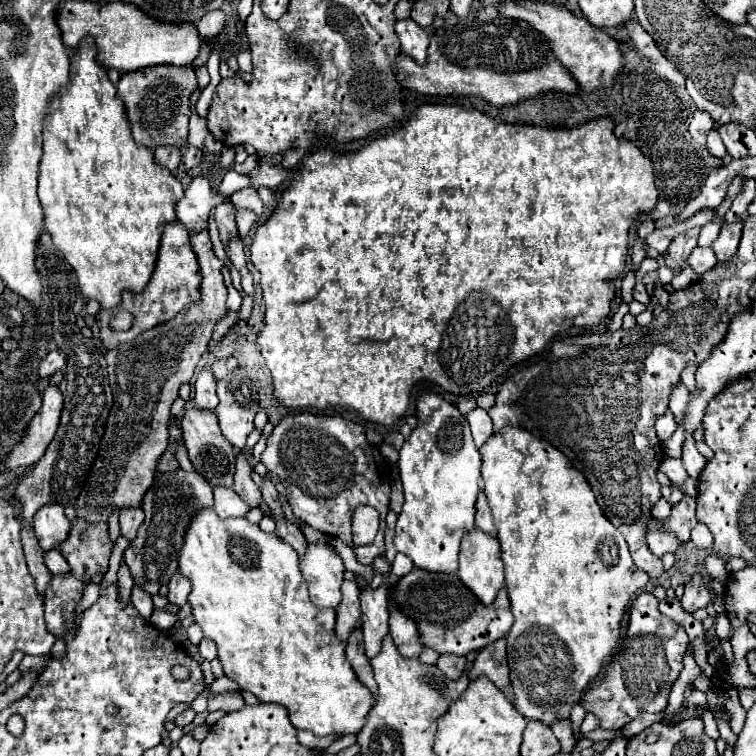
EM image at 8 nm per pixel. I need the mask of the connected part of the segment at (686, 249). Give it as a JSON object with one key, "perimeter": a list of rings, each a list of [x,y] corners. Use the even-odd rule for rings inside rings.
{"perimeter":[[[690,229],[690,231],[680,233],[680,235],[676,235],[676,237],[672,239],[672,243],[670,243],[670,247],[668,247],[670,253],[668,253],[668,257],[666,257],[666,265],[668,265],[670,269],[674,269],[676,263],[680,263],[680,265],[684,267],[686,257],[688,257],[690,251],[696,247],[698,233],[700,233],[700,229]]]}

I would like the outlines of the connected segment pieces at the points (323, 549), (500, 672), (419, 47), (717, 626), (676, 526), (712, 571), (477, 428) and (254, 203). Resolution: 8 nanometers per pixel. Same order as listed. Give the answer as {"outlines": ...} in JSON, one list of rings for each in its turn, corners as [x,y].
{"outlines":[[[[308,543],[306,547],[306,555],[300,557],[300,573],[308,583],[310,601],[316,607],[336,609],[344,581],[342,559],[328,543]]],[[[506,639],[494,641],[490,645],[486,645],[470,671],[470,679],[478,677],[478,675],[486,675],[498,689],[506,689],[510,685],[510,669],[508,669],[508,661],[506,661]]],[[[402,19],[402,21],[396,21],[394,31],[400,39],[402,53],[410,55],[418,63],[424,63],[426,61],[426,49],[428,49],[428,43],[430,43],[428,41],[430,29],[418,27],[412,19]]],[[[722,613],[716,617],[716,623],[714,623],[714,633],[724,639],[724,637],[730,637],[730,623],[728,623],[728,617]]],[[[684,497],[676,507],[672,507],[672,513],[668,519],[650,519],[648,529],[664,529],[676,535],[680,543],[690,541],[690,531],[696,525],[696,499],[694,497]]],[[[708,555],[708,557],[704,559],[704,563],[706,563],[706,571],[708,571],[708,575],[716,577],[716,579],[724,585],[724,583],[726,583],[726,577],[728,577],[726,561],[724,561],[722,557],[718,557],[718,555]]],[[[476,407],[472,409],[466,419],[470,421],[470,429],[472,429],[472,437],[474,437],[474,443],[480,447],[494,431],[492,431],[492,419],[488,415],[488,411]]],[[[246,187],[246,189],[240,189],[240,191],[232,193],[230,201],[232,201],[234,205],[240,205],[240,207],[246,207],[246,209],[252,209],[256,215],[262,215],[262,211],[264,211],[264,203],[260,201],[256,189],[252,189],[252,187]]]]}

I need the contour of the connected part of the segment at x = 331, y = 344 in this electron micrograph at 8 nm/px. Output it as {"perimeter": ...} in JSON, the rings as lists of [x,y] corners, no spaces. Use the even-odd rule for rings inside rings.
{"perimeter":[[[428,103],[428,105],[420,105],[410,119],[406,121],[406,125],[388,131],[386,135],[378,135],[372,138],[369,145],[362,147],[356,153],[336,153],[332,149],[318,149],[312,155],[306,155],[300,165],[298,171],[292,179],[292,183],[282,191],[282,197],[278,201],[278,205],[274,207],[272,215],[268,217],[268,221],[264,221],[252,239],[250,245],[250,259],[254,263],[254,267],[260,271],[262,279],[260,279],[260,287],[262,287],[262,295],[264,295],[264,303],[266,303],[266,327],[260,331],[258,335],[258,345],[262,347],[262,355],[266,359],[268,369],[272,371],[274,377],[274,395],[276,399],[292,409],[306,409],[306,407],[318,407],[324,409],[324,405],[340,405],[340,407],[348,407],[354,409],[356,413],[360,413],[364,419],[372,421],[372,423],[380,423],[380,425],[394,425],[399,421],[401,416],[407,411],[410,403],[410,391],[416,381],[432,381],[440,387],[444,387],[446,391],[454,393],[454,395],[464,395],[464,397],[478,397],[478,393],[488,387],[496,377],[506,375],[508,367],[514,367],[520,361],[526,361],[528,357],[540,353],[546,349],[546,345],[550,343],[550,339],[562,331],[564,327],[564,319],[570,325],[576,327],[590,327],[590,325],[598,325],[608,313],[610,313],[610,301],[614,299],[614,291],[610,289],[608,281],[614,281],[620,275],[620,269],[624,271],[624,263],[626,263],[626,253],[628,253],[628,231],[634,223],[636,215],[644,215],[648,211],[654,209],[656,201],[658,201],[658,189],[656,189],[656,175],[652,169],[652,161],[628,139],[618,137],[614,133],[612,119],[608,119],[608,115],[600,115],[598,119],[590,119],[588,123],[580,123],[574,127],[562,127],[562,129],[552,129],[552,127],[540,127],[540,125],[516,125],[516,123],[504,123],[500,119],[494,119],[492,115],[470,107],[464,109],[460,105],[444,105],[444,103]]]}

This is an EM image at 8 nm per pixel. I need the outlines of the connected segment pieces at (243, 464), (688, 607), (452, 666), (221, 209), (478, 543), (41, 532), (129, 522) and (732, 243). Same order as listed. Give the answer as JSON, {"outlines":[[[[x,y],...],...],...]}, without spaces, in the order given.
{"outlines":[[[[238,453],[238,457],[236,457],[236,475],[234,475],[234,481],[236,481],[234,491],[244,499],[248,509],[256,509],[256,507],[262,505],[262,495],[260,495],[258,485],[250,479],[250,473],[252,471],[250,471],[248,457],[244,453]]],[[[700,575],[692,577],[692,583],[686,585],[686,591],[680,599],[680,605],[686,613],[694,613],[696,609],[706,607],[712,601],[712,591],[708,587],[708,581],[702,579]]],[[[440,655],[436,665],[448,679],[458,679],[466,667],[466,659],[460,655]]],[[[220,203],[214,211],[214,219],[216,219],[216,225],[218,225],[218,231],[220,231],[224,245],[228,245],[228,239],[232,235],[238,235],[238,229],[234,223],[234,213],[236,211],[234,211],[232,203]]],[[[474,527],[462,537],[458,561],[458,577],[462,583],[478,595],[482,603],[492,603],[496,593],[505,586],[498,539]]],[[[58,503],[44,505],[34,515],[34,531],[44,551],[58,547],[68,537],[68,531],[70,531],[70,521],[64,515],[64,507]]],[[[140,505],[138,507],[124,507],[120,511],[120,533],[124,537],[128,537],[130,541],[134,541],[136,531],[142,525],[142,521],[144,521],[144,511]]],[[[742,221],[722,225],[722,231],[720,231],[718,239],[712,243],[718,261],[728,261],[736,253],[738,243],[740,243],[740,235],[742,235],[742,227],[744,227]]]]}

